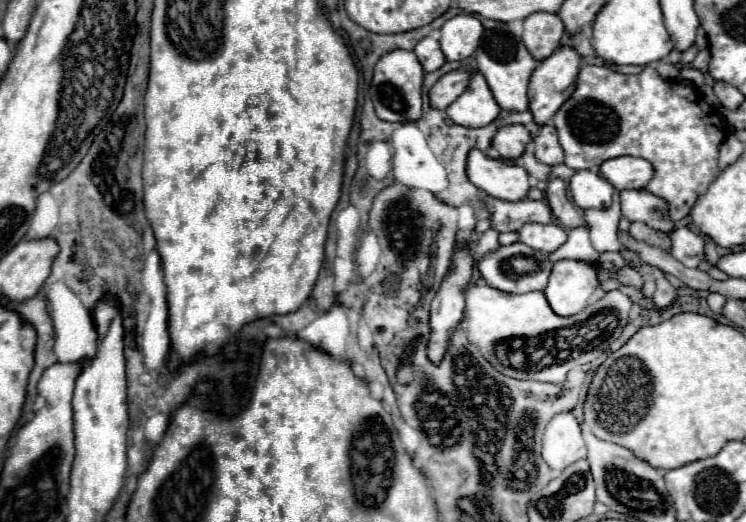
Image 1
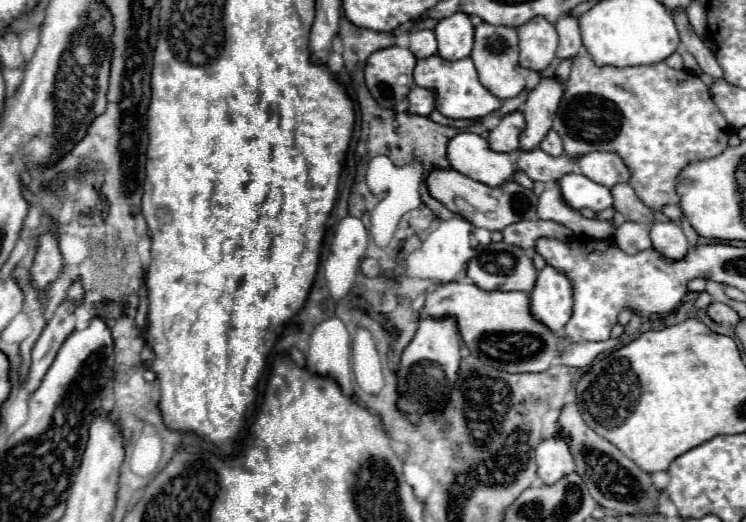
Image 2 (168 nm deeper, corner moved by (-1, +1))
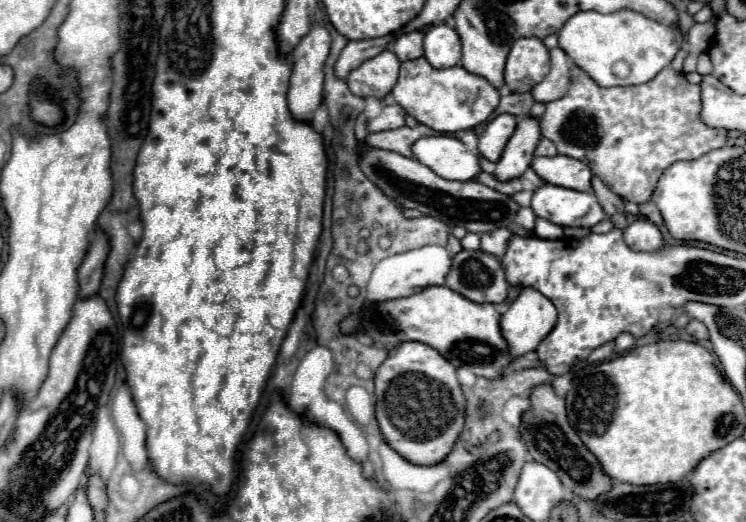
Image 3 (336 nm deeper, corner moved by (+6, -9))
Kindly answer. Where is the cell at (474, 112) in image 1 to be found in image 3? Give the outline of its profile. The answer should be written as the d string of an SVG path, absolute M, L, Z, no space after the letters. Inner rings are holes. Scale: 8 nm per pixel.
M426 58L408 60L400 66L400 78L392 90L392 96L402 108L406 108L410 116L436 132L458 132L474 128L490 118L500 100L498 90L492 88L484 78L466 72L462 66L436 70L428 64Z

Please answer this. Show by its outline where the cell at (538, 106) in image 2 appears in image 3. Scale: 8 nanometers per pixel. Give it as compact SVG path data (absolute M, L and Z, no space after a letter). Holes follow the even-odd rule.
M524 116L512 138L508 140L502 158L496 162L496 178L498 180L512 180L520 178L526 168L530 168L534 150L540 142L540 120L534 116Z

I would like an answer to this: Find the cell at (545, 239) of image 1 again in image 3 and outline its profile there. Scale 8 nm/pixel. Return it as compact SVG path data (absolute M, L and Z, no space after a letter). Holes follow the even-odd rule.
M500 228L500 230L494 230L494 232L488 232L488 234L482 234L482 250L496 256L496 258L502 258L506 254L506 248L508 248L508 242L514 238L516 234L508 228Z

